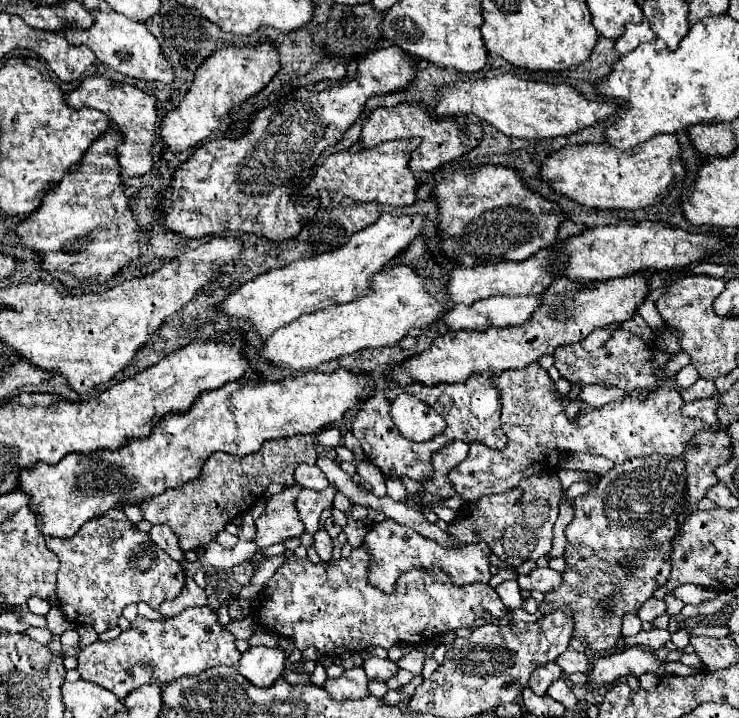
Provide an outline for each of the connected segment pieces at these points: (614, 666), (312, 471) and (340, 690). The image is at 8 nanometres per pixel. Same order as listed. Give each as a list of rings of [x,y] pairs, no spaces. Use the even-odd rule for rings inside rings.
[[[634,646],[634,648],[626,648],[624,652],[600,658],[592,668],[592,680],[616,682],[616,680],[628,678],[628,676],[640,678],[644,672],[654,672],[658,676],[662,676],[662,674],[688,676],[688,674],[696,674],[700,670],[684,666],[682,662],[662,662],[650,650]]]
[[[300,464],[294,472],[294,480],[296,484],[304,486],[304,488],[310,488],[310,490],[324,490],[328,486],[328,478],[326,474],[314,464]]]
[[[352,668],[338,678],[328,678],[322,688],[338,702],[364,698],[368,694],[368,678],[364,674],[364,668]]]

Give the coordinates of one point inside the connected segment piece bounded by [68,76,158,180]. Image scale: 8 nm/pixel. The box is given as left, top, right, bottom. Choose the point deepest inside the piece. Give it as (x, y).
(133, 111)

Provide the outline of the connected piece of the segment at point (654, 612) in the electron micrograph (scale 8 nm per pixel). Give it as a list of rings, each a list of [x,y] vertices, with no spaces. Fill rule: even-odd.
[[[648,598],[648,602],[642,604],[640,612],[638,612],[638,618],[642,622],[652,622],[654,618],[666,614],[666,602],[664,600],[656,600],[656,598]]]

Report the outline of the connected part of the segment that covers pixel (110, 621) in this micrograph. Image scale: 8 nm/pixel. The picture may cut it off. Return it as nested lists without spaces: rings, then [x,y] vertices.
[[[110,510],[100,518],[88,520],[74,536],[70,538],[46,538],[46,546],[60,558],[60,570],[58,570],[58,582],[56,582],[56,594],[58,594],[58,606],[64,612],[64,616],[76,624],[76,626],[90,626],[98,634],[116,628],[118,620],[122,618],[122,610],[128,604],[146,602],[150,608],[158,608],[164,600],[174,600],[184,582],[184,570],[182,566],[172,560],[162,548],[158,548],[148,534],[138,532],[136,526],[126,518],[122,510]]]

